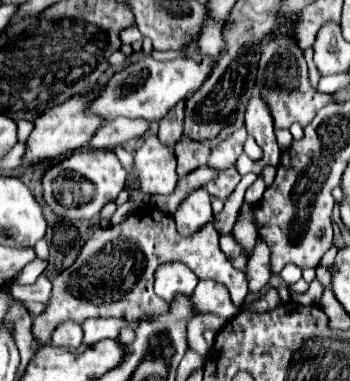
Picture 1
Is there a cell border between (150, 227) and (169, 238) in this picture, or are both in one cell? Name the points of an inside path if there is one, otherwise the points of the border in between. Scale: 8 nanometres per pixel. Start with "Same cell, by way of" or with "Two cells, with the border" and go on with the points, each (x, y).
Same cell, by way of (163, 226)

